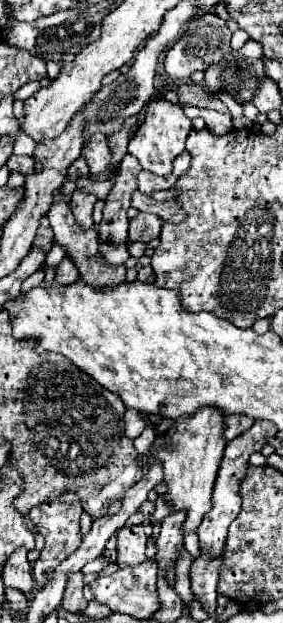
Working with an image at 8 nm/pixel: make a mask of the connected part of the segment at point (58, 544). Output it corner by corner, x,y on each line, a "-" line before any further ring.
70,491
62,493
58,499
54,499
54,501
50,501
50,503
44,503
44,505
34,507
34,509
28,513
28,517
36,523
38,531
40,531
40,533
44,535
44,539
46,539
46,547
44,547
44,551
40,553
38,561
36,561
34,567
32,567
32,575
34,575
34,581
36,581
38,587
48,585
48,583
50,583
50,577
54,575
54,569
56,569
68,555
72,555
72,553
82,545
84,535
82,535
82,531
80,531
80,515
82,515
80,499
78,499
74,493
70,493

